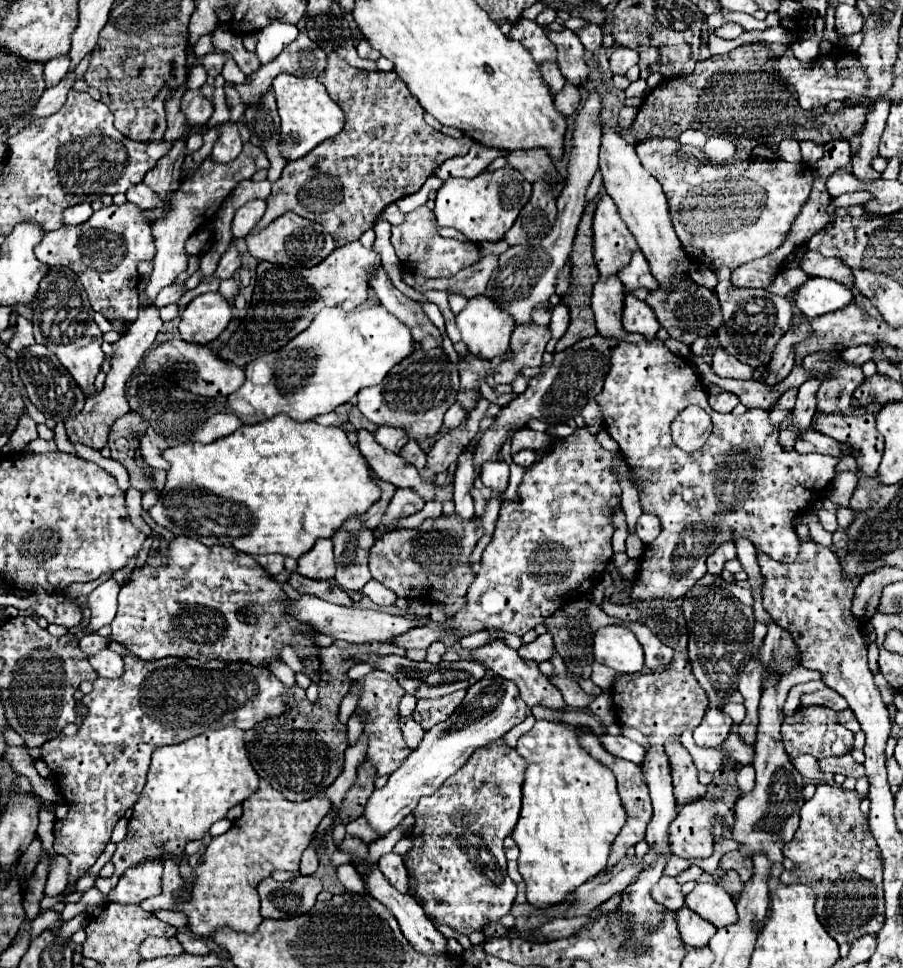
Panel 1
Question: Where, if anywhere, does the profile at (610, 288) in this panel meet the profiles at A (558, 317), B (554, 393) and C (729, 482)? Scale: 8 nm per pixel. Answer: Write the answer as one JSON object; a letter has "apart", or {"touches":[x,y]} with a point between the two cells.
{"A":"apart","B":{"touches":[608,336]},"C":{"touches":[633,342]}}

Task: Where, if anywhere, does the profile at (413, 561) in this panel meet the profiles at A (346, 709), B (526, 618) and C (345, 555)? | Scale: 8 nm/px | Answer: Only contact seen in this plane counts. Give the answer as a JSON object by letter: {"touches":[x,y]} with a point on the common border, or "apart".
{"A":"apart","B":{"touches":[464,597]},"C":{"touches":[368,559]}}

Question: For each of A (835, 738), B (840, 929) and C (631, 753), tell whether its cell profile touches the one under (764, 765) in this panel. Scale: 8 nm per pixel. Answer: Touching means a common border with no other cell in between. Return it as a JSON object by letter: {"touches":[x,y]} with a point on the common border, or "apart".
{"A":{"touches":[780,738]},"B":{"touches":[795,831]},"C":"apart"}

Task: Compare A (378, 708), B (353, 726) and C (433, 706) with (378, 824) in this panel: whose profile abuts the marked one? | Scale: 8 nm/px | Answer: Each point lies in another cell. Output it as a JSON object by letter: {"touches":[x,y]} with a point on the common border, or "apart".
{"A":{"touches":[400,762]},"B":"apart","C":{"touches":[451,713]}}

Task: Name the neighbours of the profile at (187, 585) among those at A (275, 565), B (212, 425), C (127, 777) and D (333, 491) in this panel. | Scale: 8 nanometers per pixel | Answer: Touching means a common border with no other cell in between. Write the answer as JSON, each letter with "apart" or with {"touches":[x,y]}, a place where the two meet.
{"A":{"touches":[266,573]},"B":"apart","C":{"touches":[194,658]},"D":{"touches":[215,545]}}

